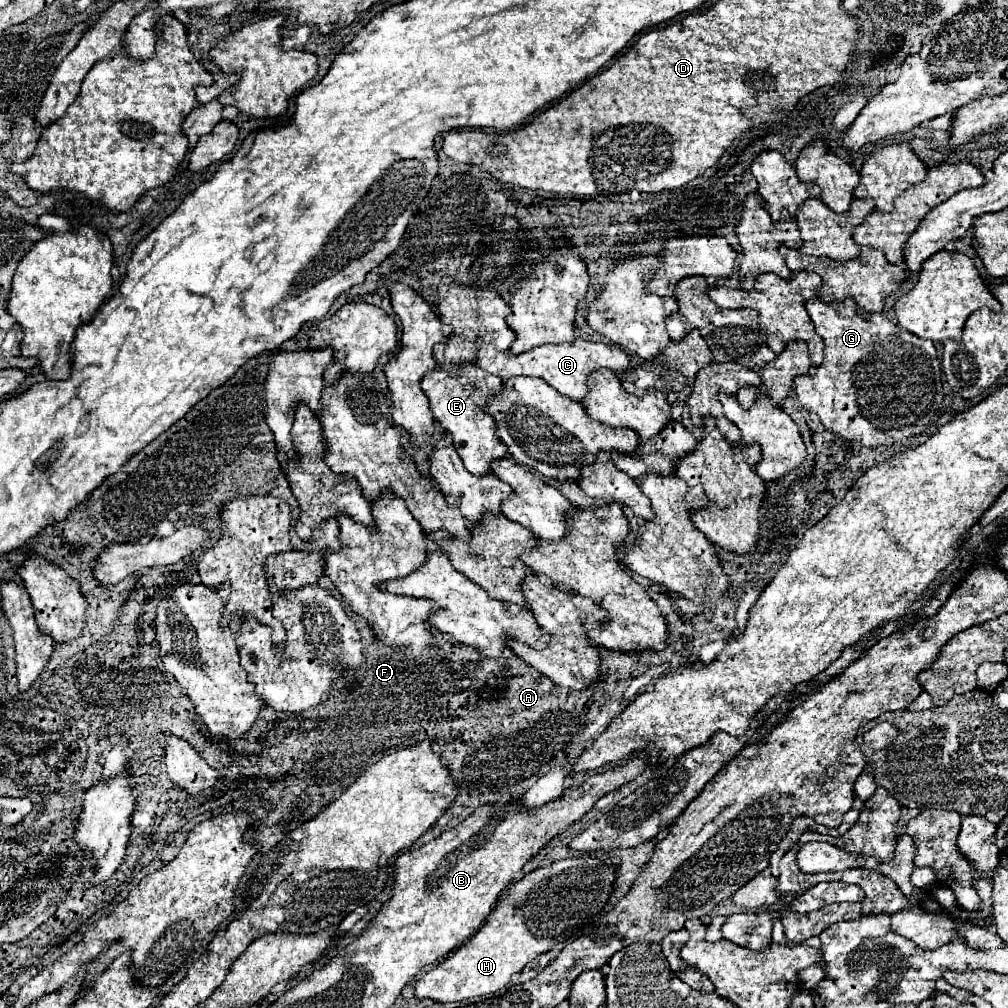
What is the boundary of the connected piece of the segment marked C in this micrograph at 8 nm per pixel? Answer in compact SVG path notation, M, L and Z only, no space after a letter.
M576 338L570 344L544 344L544 346L536 346L530 352L512 356L510 352L500 352L494 346L486 346L482 344L478 350L478 364L482 370L486 370L488 374L496 374L502 380L508 378L516 378L516 376L538 376L542 380L546 380L552 388L556 388L560 394L576 400L576 402L584 402L584 398L588 396L588 382L590 382L590 374L594 374L598 368L608 368L610 372L614 372L616 376L622 376L624 372L628 372L630 366L630 356L616 348L616 346L608 346L602 342L586 342L582 338Z

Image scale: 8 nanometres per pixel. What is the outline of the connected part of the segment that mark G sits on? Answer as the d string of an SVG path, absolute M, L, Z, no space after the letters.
M814 298L814 300L808 300L806 302L806 310L816 326L816 334L824 338L824 362L810 374L810 376L800 376L794 380L794 390L796 390L796 396L800 400L800 404L808 410L808 412L816 412L818 416L822 416L822 424L826 430L830 430L832 434L842 434L842 438L850 444L858 444L858 446L864 446L864 448L870 448L870 446L894 446L894 444L906 444L910 438L914 436L920 436L928 424L938 418L942 412L944 412L944 398L946 398L946 384L942 380L942 366L940 366L940 360L938 360L938 352L936 348L932 346L932 342L920 342L920 338L916 338L912 332L900 328L898 324L890 322L886 316L882 314L872 314L868 320L860 318L858 314L852 314L846 310L846 302L832 302L832 304L824 304L820 298Z

